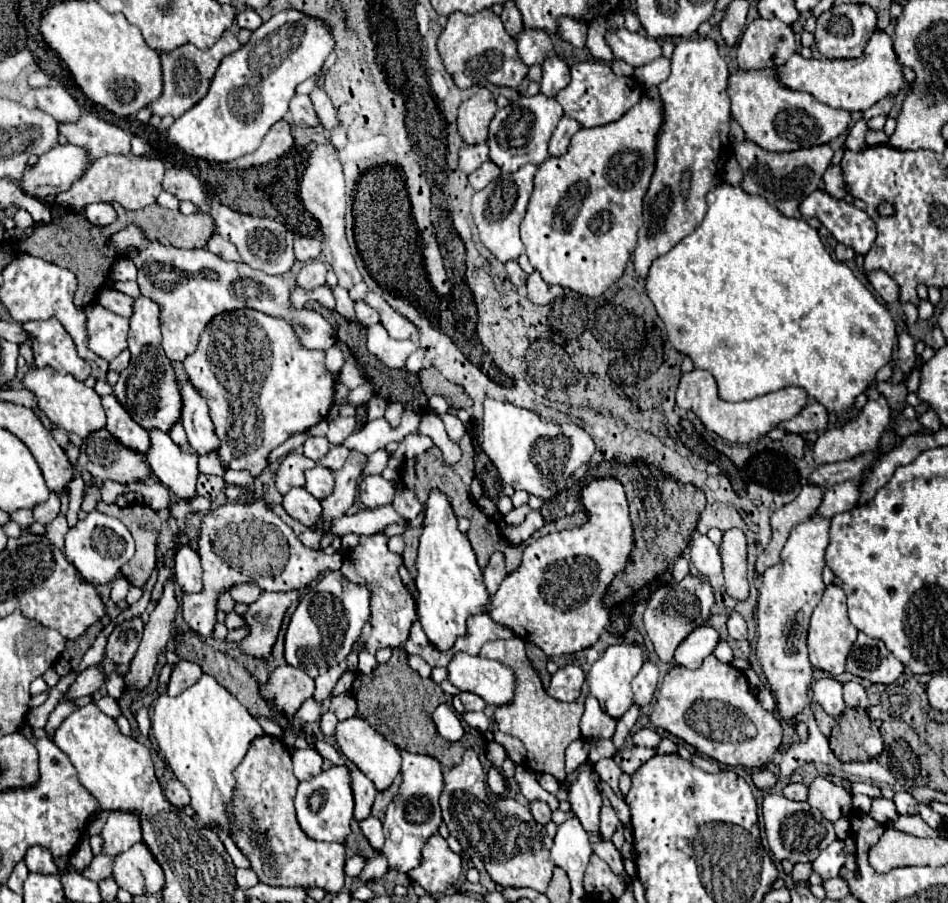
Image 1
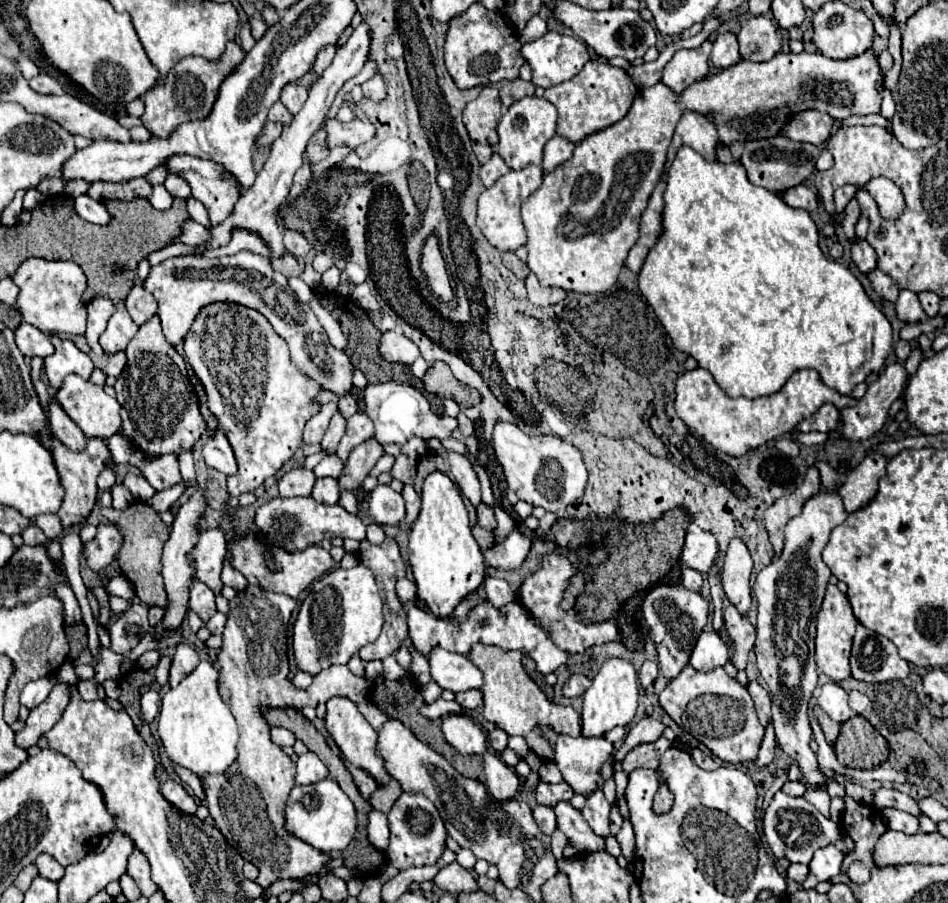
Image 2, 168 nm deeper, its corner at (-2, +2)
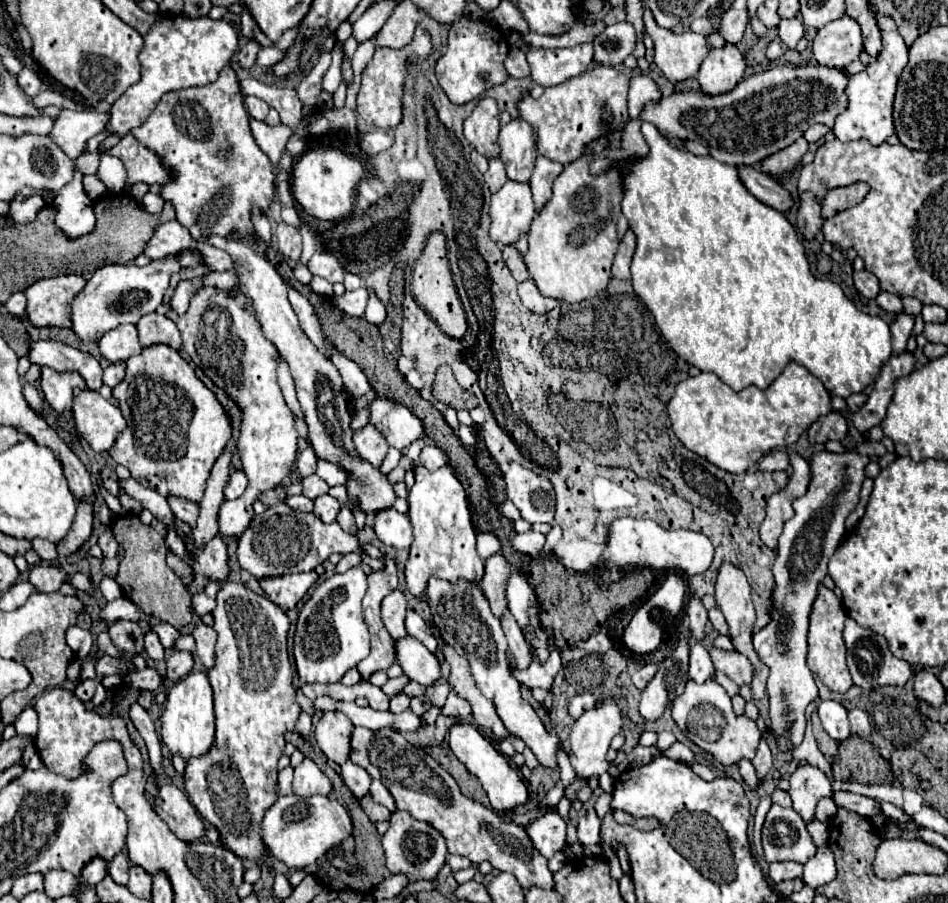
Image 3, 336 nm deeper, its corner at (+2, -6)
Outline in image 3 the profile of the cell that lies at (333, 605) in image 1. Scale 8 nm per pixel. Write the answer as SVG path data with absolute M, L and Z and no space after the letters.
M353 567L347 573L335 573L321 581L311 599L303 605L293 643L293 657L303 683L337 683L349 669L369 655L371 633L361 607L365 591L365 573L361 567Z

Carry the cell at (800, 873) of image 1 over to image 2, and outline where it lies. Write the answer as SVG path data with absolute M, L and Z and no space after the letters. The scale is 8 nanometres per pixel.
M791 865L787 869L787 877L793 879L793 881L797 881L797 883L803 883L807 875L809 875L809 867L807 865Z

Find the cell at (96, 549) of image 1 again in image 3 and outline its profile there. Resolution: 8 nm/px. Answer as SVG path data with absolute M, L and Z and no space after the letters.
M101 527L101 531L99 531L99 547L103 551L103 557L115 557L117 555L119 545L113 539L113 533L111 533L109 527Z

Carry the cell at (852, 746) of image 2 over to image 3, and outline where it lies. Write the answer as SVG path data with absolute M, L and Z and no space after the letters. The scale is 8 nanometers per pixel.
M849 735L839 743L839 753L833 759L833 775L841 781L857 783L891 783L893 773L887 759L859 735Z

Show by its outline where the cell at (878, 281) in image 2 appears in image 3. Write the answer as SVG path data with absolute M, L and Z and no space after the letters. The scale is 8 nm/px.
M881 291L879 295L877 295L877 305L881 307L881 309L885 309L885 311L893 311L893 313L901 313L901 299L897 297L897 295L891 295L891 293L887 293L887 291Z

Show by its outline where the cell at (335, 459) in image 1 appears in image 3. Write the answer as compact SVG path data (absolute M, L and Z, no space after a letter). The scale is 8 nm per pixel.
M309 475L303 479L303 495L309 499L315 499L319 495L325 495L329 491L329 485L319 475Z

